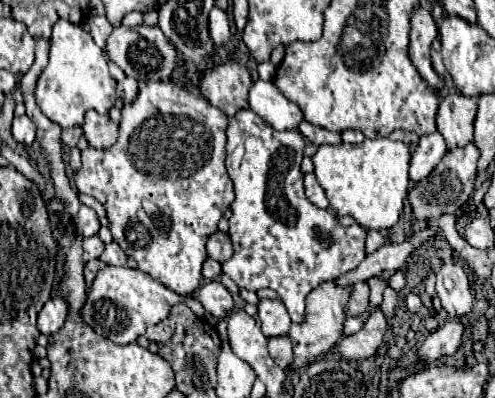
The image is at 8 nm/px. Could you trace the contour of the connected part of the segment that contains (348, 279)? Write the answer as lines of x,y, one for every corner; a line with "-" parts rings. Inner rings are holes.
408,239
400,245
392,245
392,243
386,243
384,247
380,247
376,253
372,255
366,255
366,259
358,265
358,269
354,271
348,271
346,275
338,277
336,281
340,285
354,285
358,281
368,281
370,277
382,273
382,271
396,271
404,265
406,257
412,253
412,245
408,243

